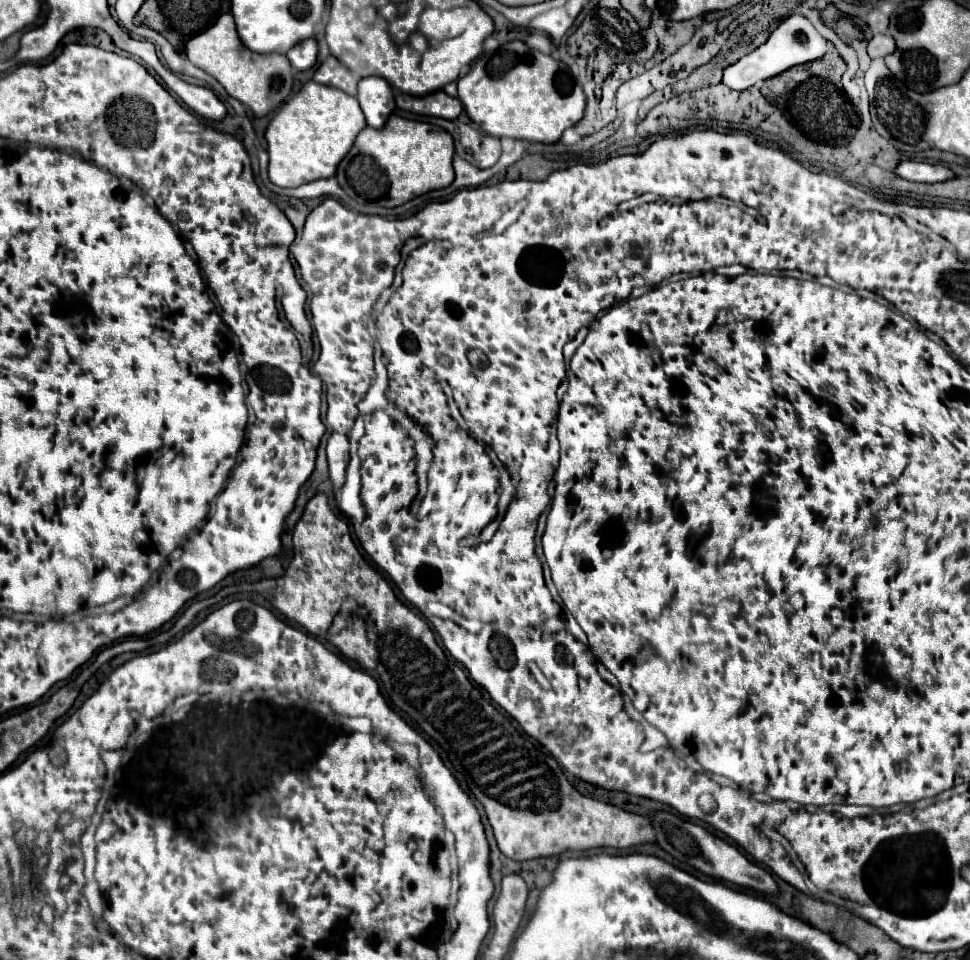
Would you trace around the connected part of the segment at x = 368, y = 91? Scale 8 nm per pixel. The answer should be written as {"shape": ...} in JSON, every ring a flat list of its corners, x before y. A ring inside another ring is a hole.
{"shape":[[382,77,360,79,356,99,366,115,366,123,374,129,382,129,390,113,396,109,392,87]]}

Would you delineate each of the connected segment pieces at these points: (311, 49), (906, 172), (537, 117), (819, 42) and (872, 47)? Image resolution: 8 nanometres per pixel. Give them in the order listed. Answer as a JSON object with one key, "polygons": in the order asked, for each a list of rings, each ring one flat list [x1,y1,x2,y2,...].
{"polygons":[[[306,39,306,43,298,43,298,47,292,47,286,57,290,59,292,67,296,71,306,71,316,65,316,55,318,55,318,43,316,39]],[[902,161,896,165,894,173,902,179,916,183,938,183,954,177,954,173,942,163,926,163,926,161]],[[506,47,494,55,478,57,474,67,458,79,458,99,468,117,488,135,536,143,556,143,564,129,582,119,586,103,584,93,576,91,576,81,564,63,536,49,516,53]],[[790,15,772,31,772,35,768,37,768,41,764,45,760,45,750,55,742,57,738,63,730,65,724,71,722,83,726,87,730,87,730,89,744,91,744,89,756,85,758,81,780,75,782,71,786,71,786,69,790,69,794,65,802,65,802,63,808,63,808,61,822,59,826,55,826,51,828,51,828,41,812,27,812,23,802,15]],[[874,35,868,43,868,55,874,57,886,57,896,51,896,43,890,35]]]}

